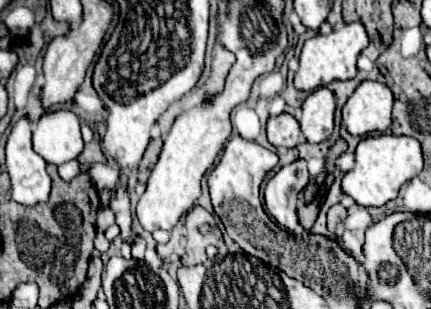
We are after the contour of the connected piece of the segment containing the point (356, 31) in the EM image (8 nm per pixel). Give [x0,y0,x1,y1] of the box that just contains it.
[294,22,368,92]

